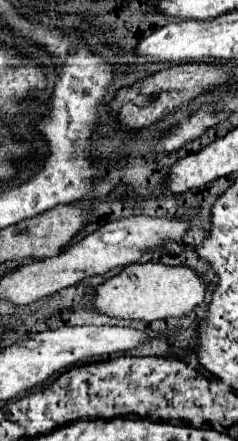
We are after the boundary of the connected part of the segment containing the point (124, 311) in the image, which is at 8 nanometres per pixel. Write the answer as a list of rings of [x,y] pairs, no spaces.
[[[130,264],[120,274],[108,278],[96,286],[92,306],[98,314],[124,320],[144,320],[152,322],[158,318],[184,316],[190,314],[204,300],[202,278],[186,266],[164,266],[164,264]]]

